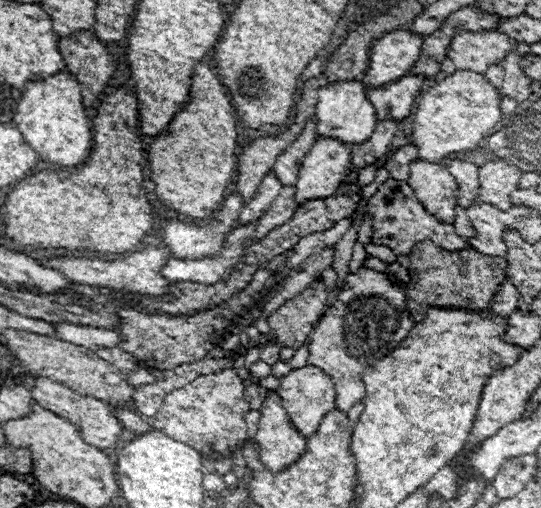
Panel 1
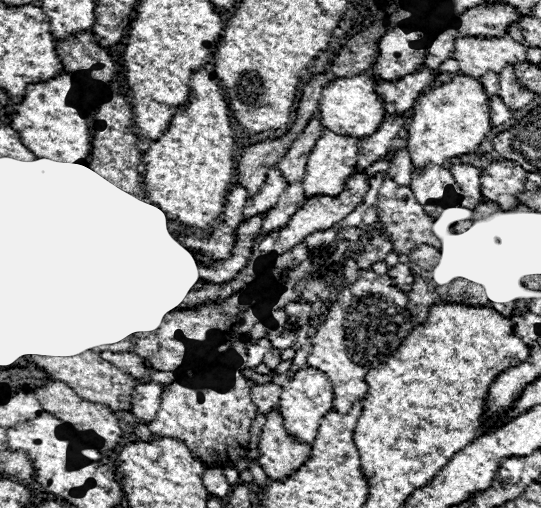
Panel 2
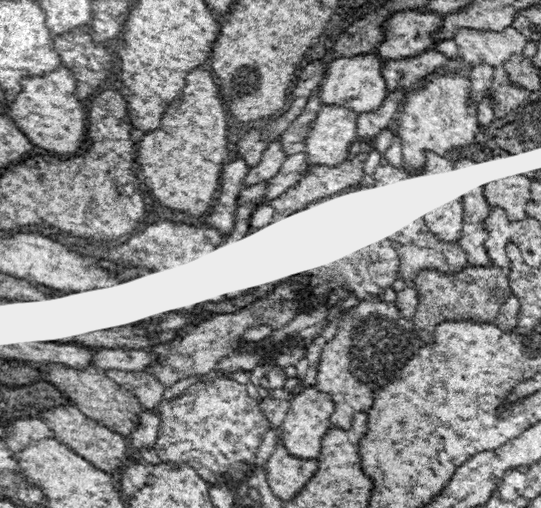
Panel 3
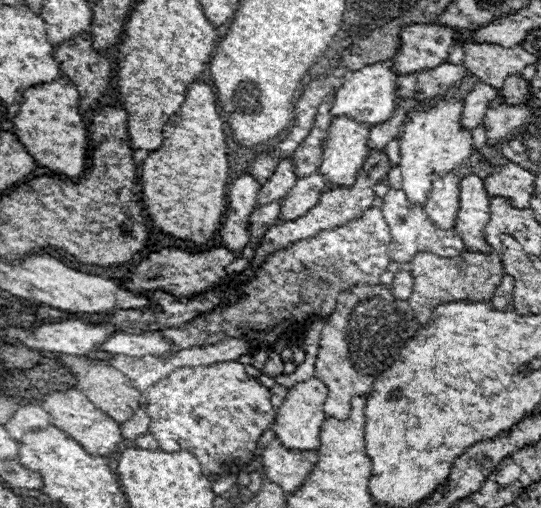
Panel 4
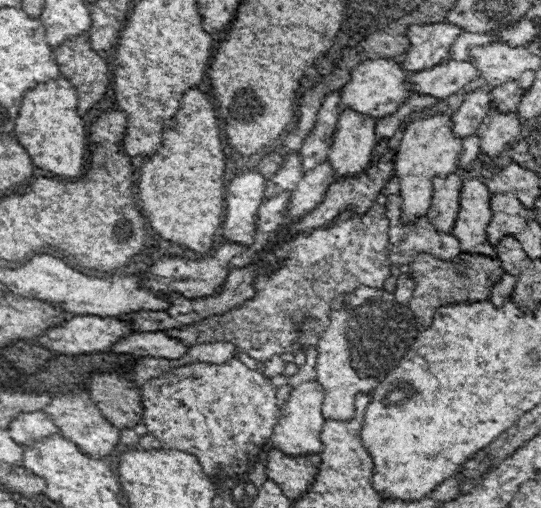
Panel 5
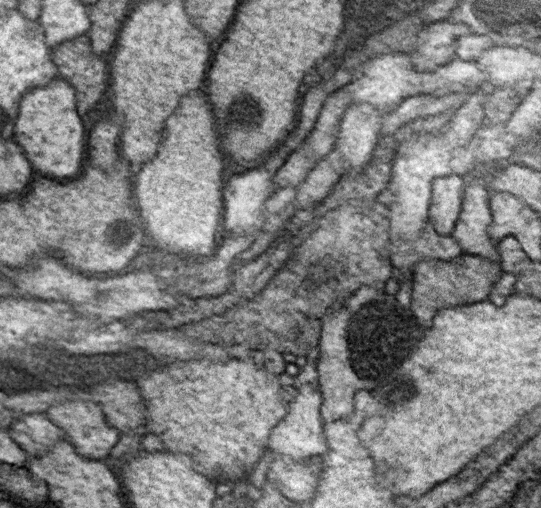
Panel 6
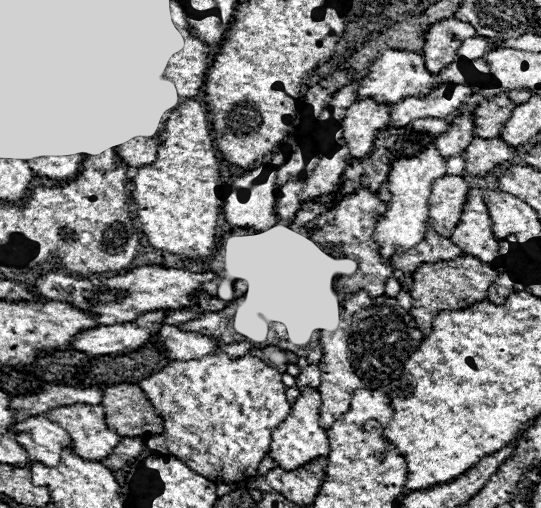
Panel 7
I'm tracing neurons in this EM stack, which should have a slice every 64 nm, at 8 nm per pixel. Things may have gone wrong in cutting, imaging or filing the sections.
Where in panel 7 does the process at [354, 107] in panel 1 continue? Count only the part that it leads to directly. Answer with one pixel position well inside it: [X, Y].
[397, 75]

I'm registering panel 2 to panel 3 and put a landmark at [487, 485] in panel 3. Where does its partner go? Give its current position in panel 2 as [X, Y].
[484, 472]

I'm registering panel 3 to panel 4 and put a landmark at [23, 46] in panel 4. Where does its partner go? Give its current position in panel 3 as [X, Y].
[21, 39]

